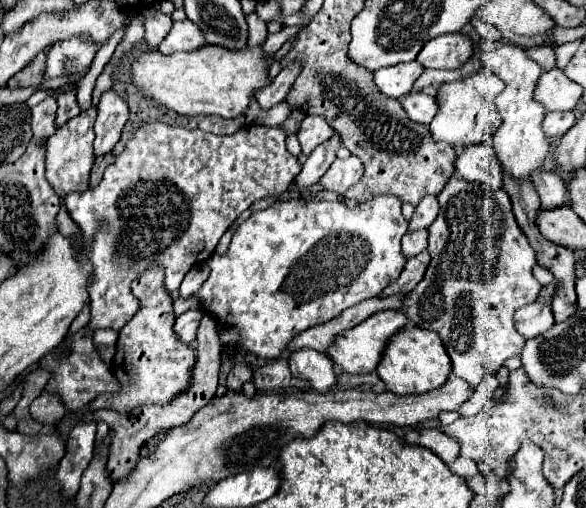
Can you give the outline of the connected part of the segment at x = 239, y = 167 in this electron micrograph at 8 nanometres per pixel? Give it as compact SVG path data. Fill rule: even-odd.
M149 122L135 130L127 140L125 150L115 158L103 175L101 184L93 190L67 194L63 198L71 218L85 232L95 234L95 244L89 248L89 258L95 266L95 276L89 286L91 294L91 330L111 328L119 332L139 310L139 302L131 294L131 282L151 264L165 266L167 290L177 290L185 274L203 254L203 260L215 252L219 238L229 230L235 218L255 200L281 196L299 174L299 162L285 146L287 134L281 128L243 126L231 136L217 136L203 130L187 130L163 122Z

